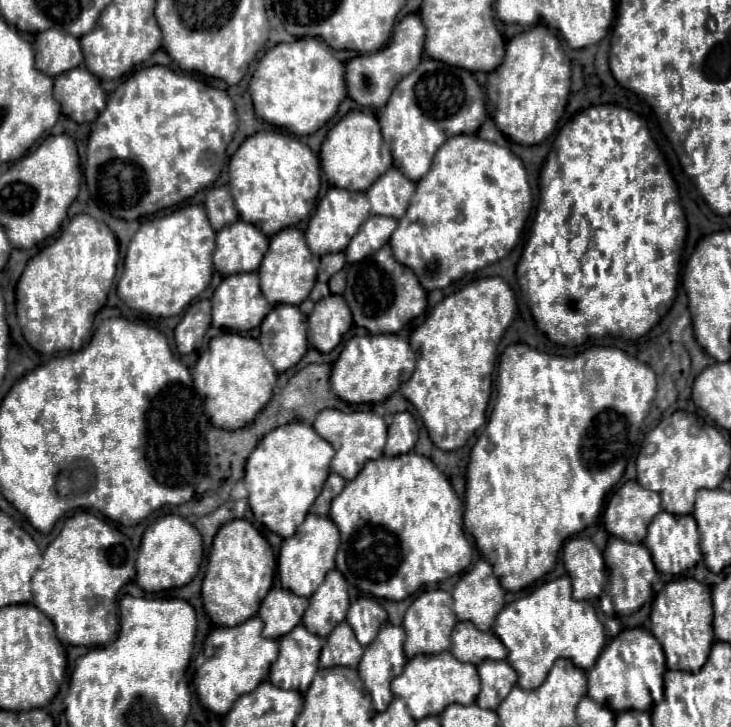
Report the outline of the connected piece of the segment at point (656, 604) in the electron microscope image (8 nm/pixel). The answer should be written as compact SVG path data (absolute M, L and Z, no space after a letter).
M675 579L657 593L651 609L651 633L663 645L667 667L681 671L699 671L713 645L713 607L711 587L697 579Z

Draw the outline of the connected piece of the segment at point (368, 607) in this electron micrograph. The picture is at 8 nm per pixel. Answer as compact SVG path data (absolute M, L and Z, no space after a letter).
M371 597L357 599L347 613L347 623L353 627L355 637L361 645L369 645L377 637L377 631L385 621L387 611L377 599Z

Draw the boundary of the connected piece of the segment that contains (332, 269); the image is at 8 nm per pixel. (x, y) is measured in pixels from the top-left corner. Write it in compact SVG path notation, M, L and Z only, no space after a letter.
M331 253L321 257L321 267L319 267L319 281L327 283L331 275L335 275L337 271L341 271L345 265L345 255L343 253Z

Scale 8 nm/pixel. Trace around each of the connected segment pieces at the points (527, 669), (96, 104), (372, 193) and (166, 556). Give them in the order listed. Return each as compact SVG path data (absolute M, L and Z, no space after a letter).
M559 577L537 587L527 597L509 603L495 621L495 635L507 647L507 663L517 671L523 689L537 689L559 657L569 657L581 669L593 667L597 655L605 647L605 629L597 619L595 607L589 601L571 597L571 579Z
M75 67L55 77L53 97L75 123L91 123L105 109L105 91L85 67Z
M391 167L365 191L371 203L371 215L387 215L395 219L405 215L413 193L415 183L395 167Z
M165 515L149 525L143 533L139 555L135 561L135 583L147 591L165 591L187 585L199 571L199 563L203 559L203 539L199 531L179 515Z

